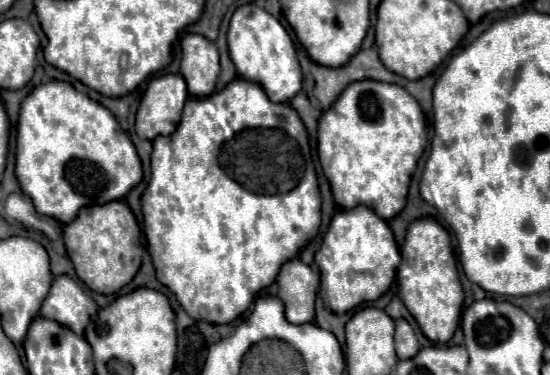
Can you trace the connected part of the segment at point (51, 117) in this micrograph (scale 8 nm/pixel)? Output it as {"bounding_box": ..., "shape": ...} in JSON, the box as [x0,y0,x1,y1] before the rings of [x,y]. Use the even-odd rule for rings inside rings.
{"bounding_box":[16,80,142,224],"shape":[[[52,80],[36,86],[22,102],[18,120],[18,142],[16,142],[16,178],[24,194],[28,194],[36,210],[44,216],[56,218],[68,224],[76,218],[76,212],[84,206],[108,204],[112,200],[122,200],[140,180],[142,164],[136,148],[128,134],[116,122],[108,108],[94,102],[86,94],[78,92],[72,84]]]}

